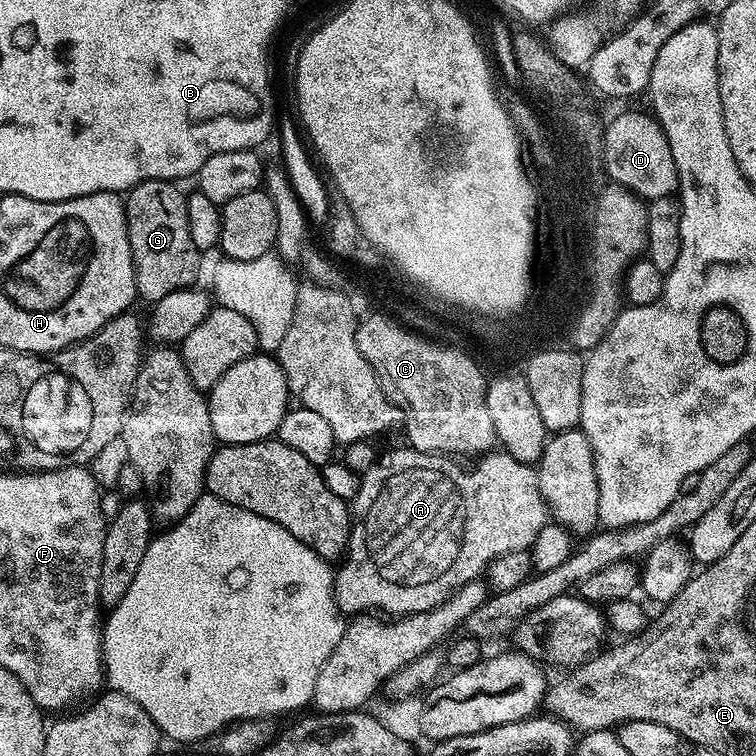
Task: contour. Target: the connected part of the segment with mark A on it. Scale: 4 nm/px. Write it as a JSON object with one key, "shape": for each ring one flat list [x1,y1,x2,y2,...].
{"shape":[[404,446,401,452,394,453,392,460,388,456,381,455,376,463,370,466,370,470,366,470,360,476,362,498,358,499,364,504,372,502,372,508,370,508,372,522,376,522,376,518,384,518,386,526,392,522,390,524,392,530,386,528,384,536,452,536,454,534,458,536,456,554,452,562,430,580,424,580,418,584,398,582,398,580,386,578,378,568,370,552,368,536,355,536,352,532,348,539,348,551,339,565,341,568,335,569,332,586,332,592,336,595,336,605,339,606,341,613,382,614,380,612,385,612,385,617,399,618,408,616,408,610,425,612,431,608,437,608,446,590,453,588,454,591,458,591,462,588,462,582,470,583,474,580,474,574,482,570,480,568,482,564,491,564,504,554,531,549,534,538,538,538,544,525,549,523,550,508,540,493,536,468,533,465,518,462,518,458,514,458,506,451,489,450,483,453,477,459,480,461,473,468,467,468,464,465,467,463,447,454,417,452,408,446]]}

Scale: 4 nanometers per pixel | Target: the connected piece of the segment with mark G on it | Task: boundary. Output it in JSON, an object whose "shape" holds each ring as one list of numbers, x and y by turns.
{"shape":[[144,180,141,184,135,184,124,200,132,265,136,271,136,290,141,301,155,302,166,298,166,294,174,294,174,290,191,288,197,283,196,271,200,268,202,253,194,246,190,238,190,222,186,222,188,196,176,188,179,187,170,180]]}

